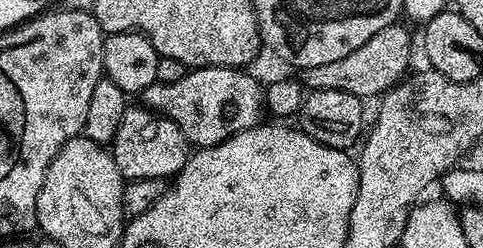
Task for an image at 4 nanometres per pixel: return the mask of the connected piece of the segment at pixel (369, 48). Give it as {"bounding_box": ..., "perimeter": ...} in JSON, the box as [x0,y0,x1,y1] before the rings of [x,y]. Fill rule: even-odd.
{"bounding_box":[299,24,413,100],"perimeter":[[[394,24],[383,28],[383,32],[375,32],[367,44],[355,48],[343,56],[343,60],[331,60],[331,64],[306,66],[300,71],[299,81],[306,91],[334,90],[335,92],[351,92],[355,97],[368,100],[383,96],[392,90],[398,82],[406,77],[410,69],[409,57],[413,54],[413,38],[409,30],[402,24]],[[406,69],[406,70],[405,70]]]}

